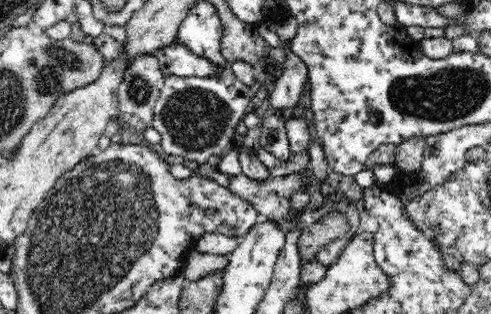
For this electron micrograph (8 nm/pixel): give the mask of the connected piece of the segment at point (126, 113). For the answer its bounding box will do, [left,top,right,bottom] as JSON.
[118,54,165,134]

